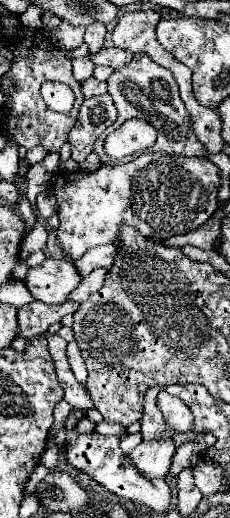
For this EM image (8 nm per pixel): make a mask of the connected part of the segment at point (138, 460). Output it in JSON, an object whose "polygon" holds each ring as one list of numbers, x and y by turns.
{"polygon":[[155,438,143,440,129,452,133,464,143,472,147,478,165,478,171,468,171,456,175,452,175,444,171,438]]}

